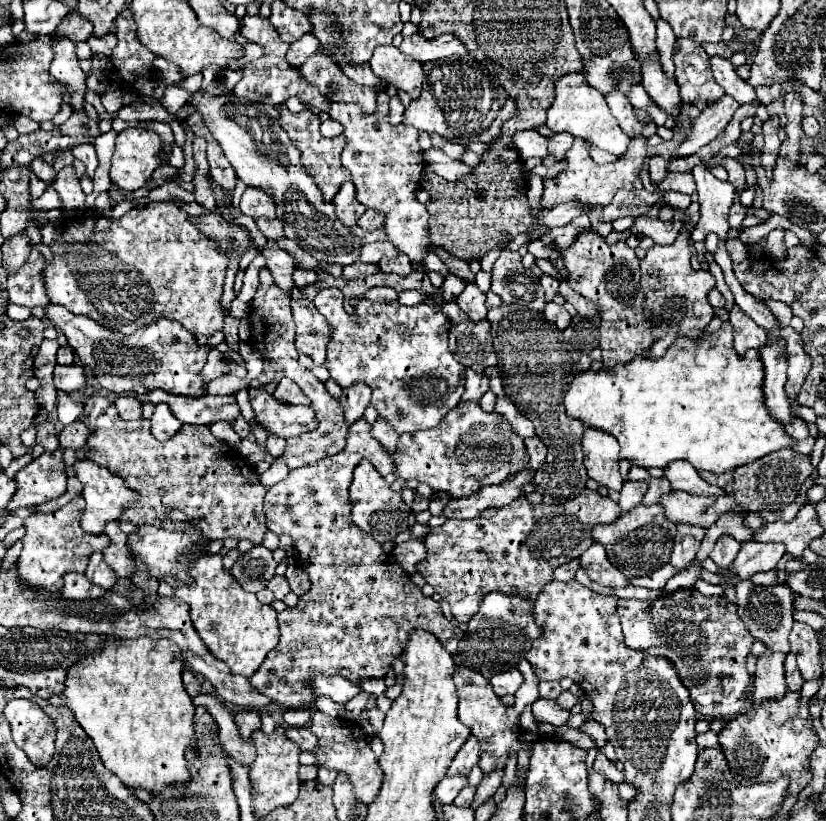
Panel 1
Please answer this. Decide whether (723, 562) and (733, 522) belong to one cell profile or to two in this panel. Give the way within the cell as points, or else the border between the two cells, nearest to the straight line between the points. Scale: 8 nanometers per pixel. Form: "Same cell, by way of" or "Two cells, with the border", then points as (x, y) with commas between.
Two cells, with the border (709, 557), (709, 554), (713, 551), (715, 542), (717, 542), (717, 540), (721, 536), (733, 536), (733, 538), (736, 538), (741, 543)

